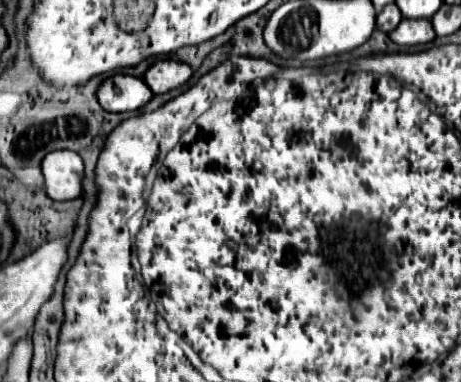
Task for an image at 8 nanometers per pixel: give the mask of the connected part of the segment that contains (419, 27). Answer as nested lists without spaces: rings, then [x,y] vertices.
[[[403,18],[395,30],[391,30],[389,38],[397,44],[415,46],[415,44],[429,44],[435,38],[435,30],[431,22],[411,22],[411,18]]]

